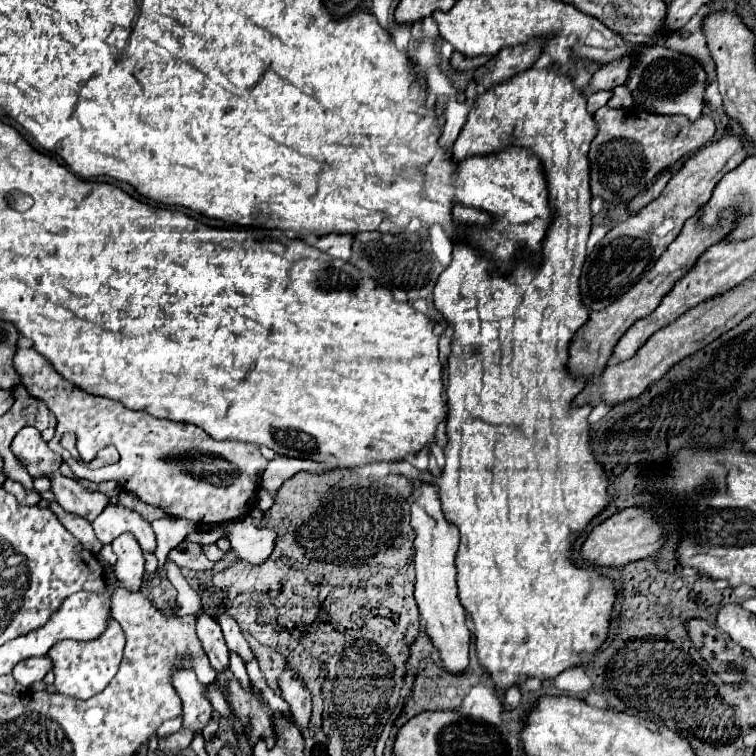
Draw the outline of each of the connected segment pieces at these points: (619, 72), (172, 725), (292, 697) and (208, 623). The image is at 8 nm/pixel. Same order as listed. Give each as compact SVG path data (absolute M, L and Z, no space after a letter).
M621 58L619 62L607 64L601 70L597 70L589 84L585 88L581 88L581 92L585 96L589 96L591 92L601 92L601 90L613 90L615 86L623 84L627 80L627 70L631 68L631 60L629 58Z
M177 716L177 718L173 718L173 720L167 720L167 722L163 722L159 728L157 728L157 738L161 740L161 738L167 738L167 736L171 736L171 734L175 734L181 728L181 716Z
M285 670L279 678L279 686L283 690L283 700L291 708L291 718L295 724L299 724L301 730L307 730L309 718L311 718L311 694L303 686L301 678L293 670Z
M201 614L197 618L197 636L199 636L203 650L209 656L209 662L211 662L213 670L217 672L217 676L221 676L225 670L229 670L229 650L223 640L221 626L209 614Z

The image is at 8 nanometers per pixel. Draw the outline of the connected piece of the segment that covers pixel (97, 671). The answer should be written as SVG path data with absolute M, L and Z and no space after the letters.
M111 618L107 622L105 632L95 640L89 640L89 642L59 640L59 642L55 642L49 650L49 658L53 660L53 672L55 672L55 682L53 682L55 690L59 694L67 694L67 696L81 698L81 700L87 700L87 698L99 694L101 690L105 690L105 686L117 674L119 664L121 664L123 646L125 646L125 636L123 636L119 622L115 622L115 618Z

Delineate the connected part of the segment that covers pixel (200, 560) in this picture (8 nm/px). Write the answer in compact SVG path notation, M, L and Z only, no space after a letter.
M181 542L169 552L169 558L179 566L179 568L191 568L191 570L211 570L211 562L203 556L199 544L187 544Z

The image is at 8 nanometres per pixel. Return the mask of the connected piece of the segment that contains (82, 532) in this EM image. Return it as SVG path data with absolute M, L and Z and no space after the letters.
M58 503L56 505L49 505L49 508L56 514L65 528L83 544L85 549L95 555L102 549L103 544L95 536L90 522L66 512Z

